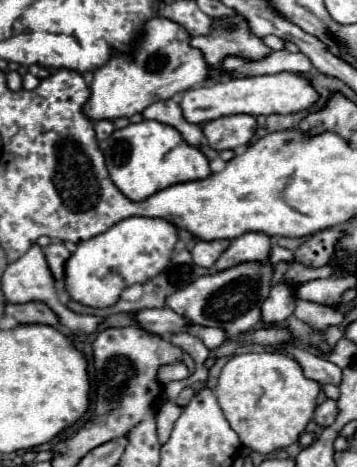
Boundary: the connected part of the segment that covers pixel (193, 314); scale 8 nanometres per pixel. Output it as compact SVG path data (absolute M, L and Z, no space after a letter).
M279 245L271 247L269 257L265 261L251 261L251 263L239 263L235 267L229 267L225 271L203 275L195 279L185 289L179 289L171 297L167 297L167 307L171 307L175 313L185 315L191 323L207 325L207 327L223 327L227 333L241 333L251 331L261 321L261 305L269 297L271 291L271 277L273 267L281 261L293 259L293 253L289 249L283 249Z

